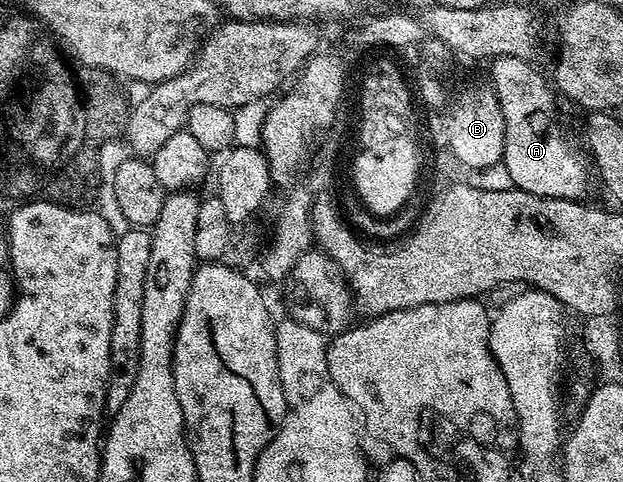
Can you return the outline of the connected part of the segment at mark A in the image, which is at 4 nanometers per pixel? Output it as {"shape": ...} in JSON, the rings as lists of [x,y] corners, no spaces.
{"shape":[[[496,56],[489,64],[489,85],[500,100],[504,119],[502,163],[509,170],[514,187],[529,194],[583,200],[587,192],[588,161],[579,157],[578,150],[559,125],[559,112],[555,109],[557,96],[548,77],[546,80],[531,63],[521,56]]]}

